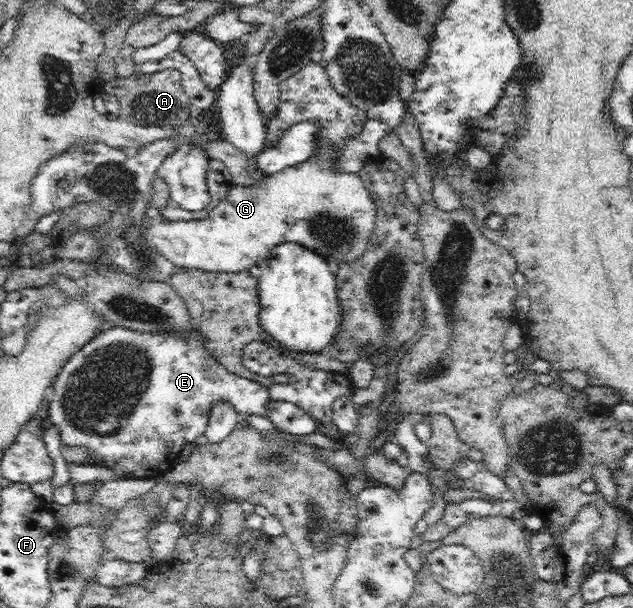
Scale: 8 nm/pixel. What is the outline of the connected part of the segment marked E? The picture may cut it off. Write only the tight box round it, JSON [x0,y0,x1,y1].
[48,326,269,479]

